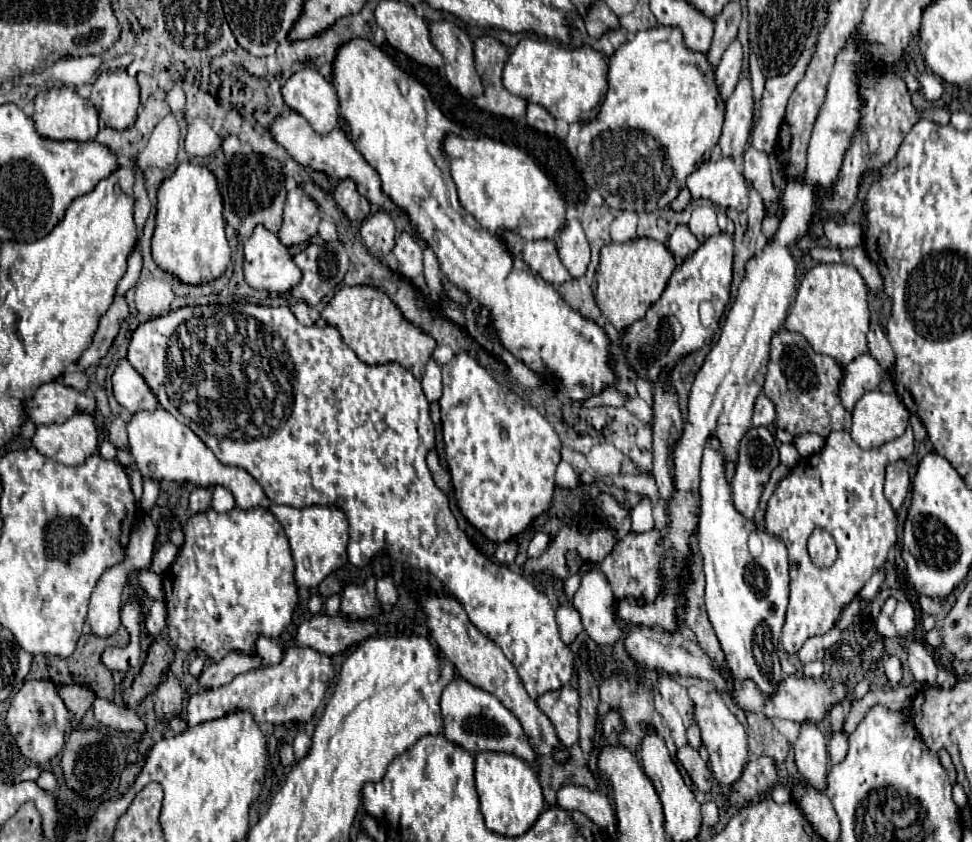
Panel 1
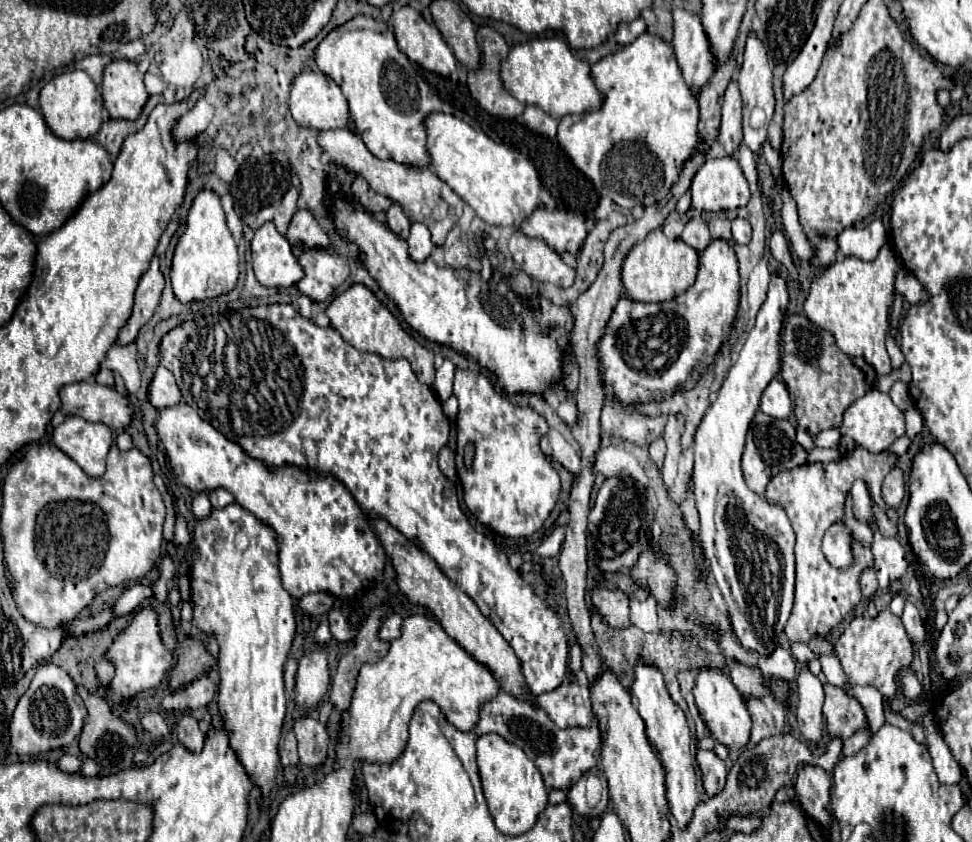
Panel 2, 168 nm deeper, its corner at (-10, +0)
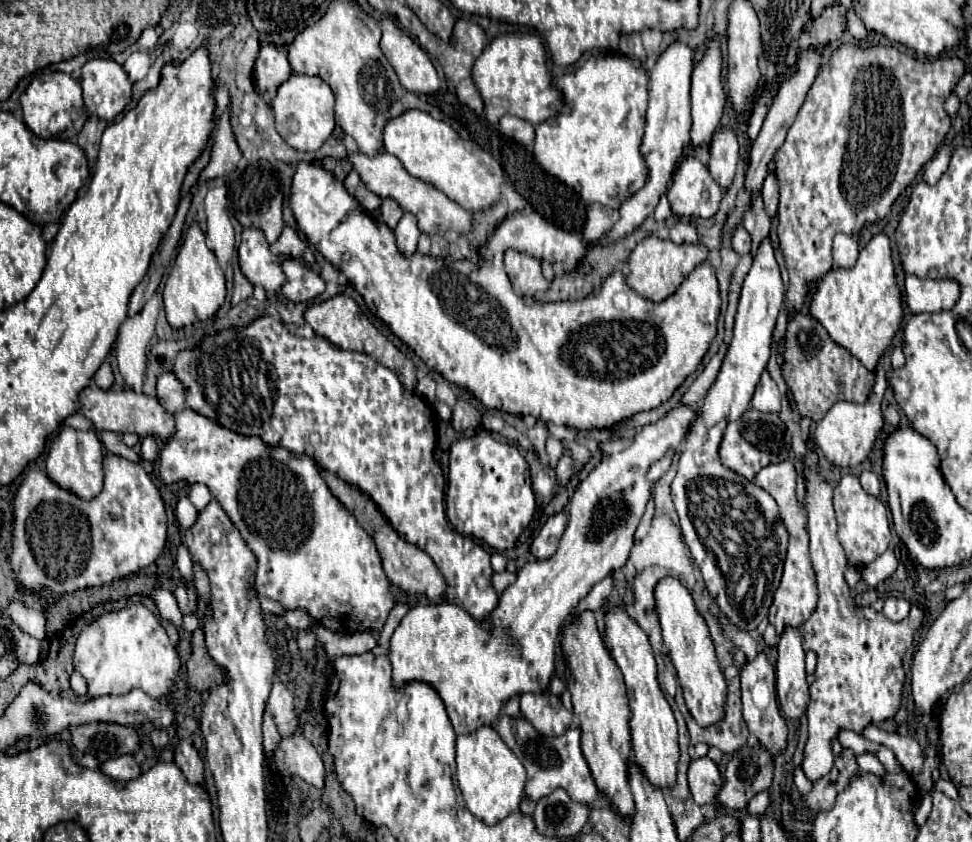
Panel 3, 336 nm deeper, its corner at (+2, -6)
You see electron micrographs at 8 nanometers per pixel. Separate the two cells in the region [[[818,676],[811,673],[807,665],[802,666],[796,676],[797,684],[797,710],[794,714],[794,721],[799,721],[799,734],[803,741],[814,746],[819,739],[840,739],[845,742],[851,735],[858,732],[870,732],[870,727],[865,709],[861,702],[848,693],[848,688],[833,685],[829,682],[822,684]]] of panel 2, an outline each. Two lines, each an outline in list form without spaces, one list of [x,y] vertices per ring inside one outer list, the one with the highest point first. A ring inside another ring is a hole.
[[[807,665],[802,666],[796,676],[797,710],[794,721],[799,721],[799,734],[803,741],[814,746],[819,739],[824,739],[825,726],[822,715],[824,704],[824,685],[818,676],[811,673]]]
[[[825,683],[822,715],[827,739],[836,737],[845,742],[855,733],[870,732],[865,714],[861,702],[848,693],[848,688]]]

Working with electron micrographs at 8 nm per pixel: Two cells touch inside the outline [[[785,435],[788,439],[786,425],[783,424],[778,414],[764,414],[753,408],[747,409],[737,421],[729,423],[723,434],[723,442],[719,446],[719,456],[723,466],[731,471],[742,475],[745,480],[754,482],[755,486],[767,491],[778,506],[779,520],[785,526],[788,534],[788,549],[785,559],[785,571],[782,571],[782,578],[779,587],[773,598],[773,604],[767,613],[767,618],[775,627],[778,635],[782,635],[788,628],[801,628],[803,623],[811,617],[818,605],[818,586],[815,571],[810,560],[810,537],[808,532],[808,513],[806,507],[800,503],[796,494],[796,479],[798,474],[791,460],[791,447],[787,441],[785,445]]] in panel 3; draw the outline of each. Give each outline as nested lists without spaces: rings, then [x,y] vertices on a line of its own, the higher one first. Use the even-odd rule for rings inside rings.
[[[753,408],[747,409],[737,421],[729,423],[723,434],[723,442],[719,446],[719,456],[723,466],[742,475],[745,480],[754,482],[755,477],[763,467],[777,465],[791,459],[791,447],[788,439],[786,425],[778,414],[764,414]]]
[[[792,460],[763,467],[754,479],[755,486],[767,491],[778,506],[779,520],[785,526],[788,534],[788,549],[785,559],[785,571],[779,587],[773,598],[773,604],[767,613],[767,618],[775,627],[778,635],[782,635],[788,628],[801,628],[803,623],[811,617],[818,605],[818,586],[815,571],[810,560],[810,537],[808,532],[808,513],[806,507],[800,503],[796,494],[796,479],[798,474]]]

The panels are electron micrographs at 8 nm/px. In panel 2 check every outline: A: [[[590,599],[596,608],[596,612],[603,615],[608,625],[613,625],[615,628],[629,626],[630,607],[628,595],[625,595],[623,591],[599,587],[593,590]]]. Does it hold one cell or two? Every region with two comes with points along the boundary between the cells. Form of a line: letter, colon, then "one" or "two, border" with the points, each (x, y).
A: one

